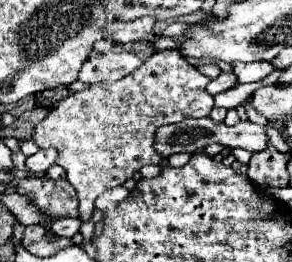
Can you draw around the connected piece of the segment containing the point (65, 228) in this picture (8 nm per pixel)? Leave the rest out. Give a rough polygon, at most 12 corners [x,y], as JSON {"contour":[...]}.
{"contour":[[60,217],[50,231],[60,237],[78,233],[80,219]]}

